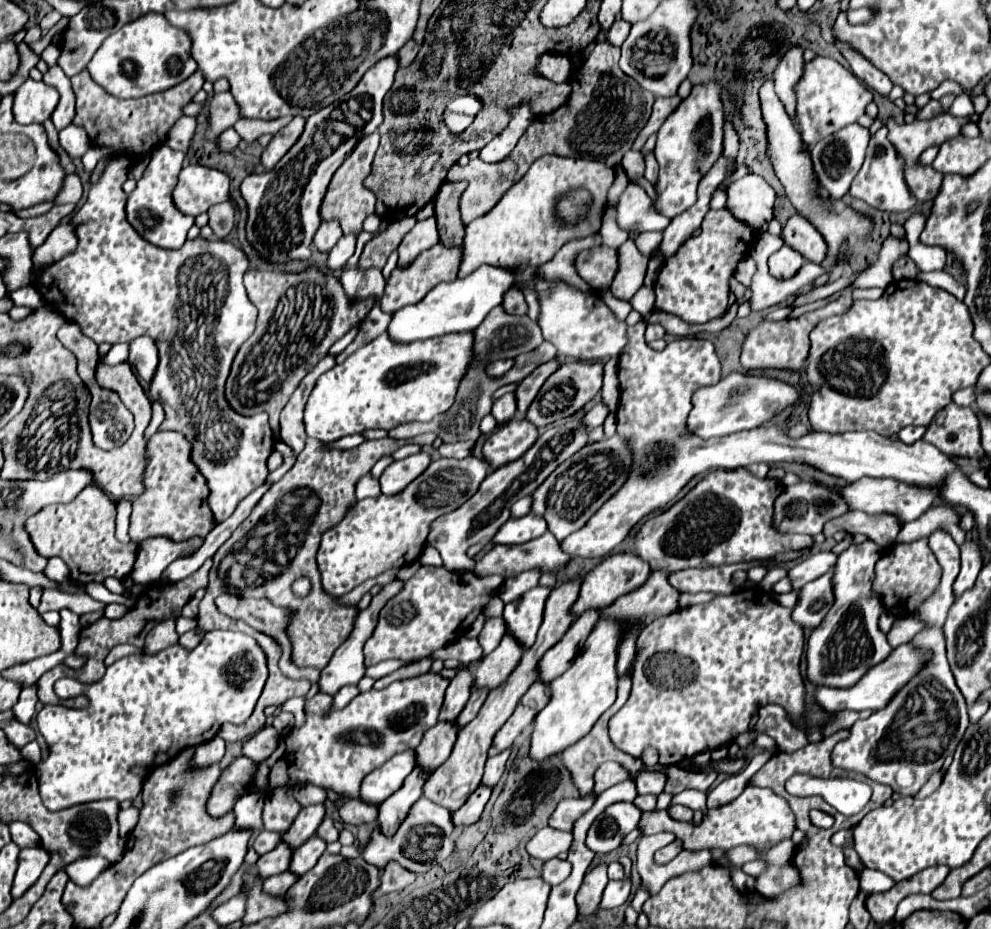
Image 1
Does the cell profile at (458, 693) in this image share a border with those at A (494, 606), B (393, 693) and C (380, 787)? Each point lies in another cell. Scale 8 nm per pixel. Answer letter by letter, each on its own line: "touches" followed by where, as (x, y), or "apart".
A: apart
B: touches (443, 700)
C: apart

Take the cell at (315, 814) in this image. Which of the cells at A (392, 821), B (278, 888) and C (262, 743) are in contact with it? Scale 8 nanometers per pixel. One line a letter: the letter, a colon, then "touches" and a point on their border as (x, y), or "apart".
A: apart
B: apart
C: apart

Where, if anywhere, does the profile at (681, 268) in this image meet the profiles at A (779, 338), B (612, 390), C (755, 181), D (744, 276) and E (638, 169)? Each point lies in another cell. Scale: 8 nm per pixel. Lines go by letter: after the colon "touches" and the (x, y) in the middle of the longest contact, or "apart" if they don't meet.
A: apart
B: apart
C: touches (739, 219)
D: touches (738, 263)
E: apart

